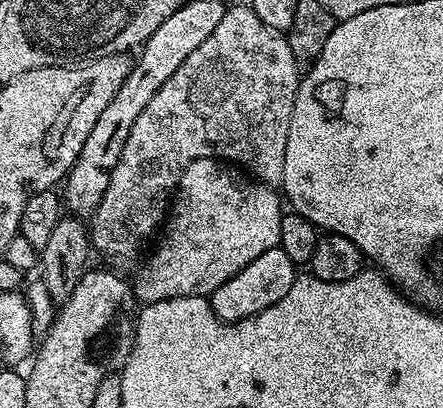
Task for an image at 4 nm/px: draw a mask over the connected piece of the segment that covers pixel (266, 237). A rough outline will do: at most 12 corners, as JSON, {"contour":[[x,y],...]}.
{"contour":[[187,165],[131,290],[209,297],[279,244],[283,199]]}

